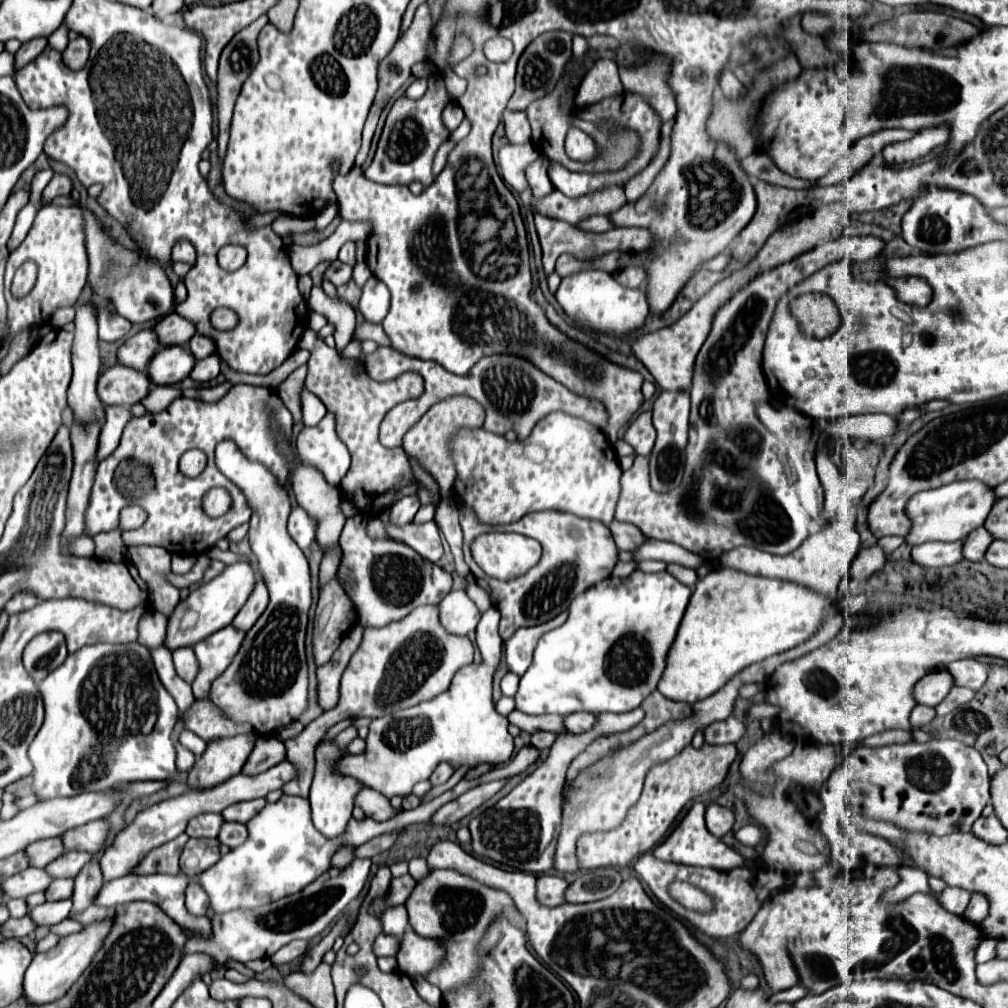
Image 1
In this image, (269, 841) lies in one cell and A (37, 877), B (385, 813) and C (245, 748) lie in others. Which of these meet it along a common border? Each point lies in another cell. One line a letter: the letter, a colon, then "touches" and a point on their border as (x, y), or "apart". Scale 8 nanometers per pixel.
A: apart
B: touches (383, 820)
C: apart

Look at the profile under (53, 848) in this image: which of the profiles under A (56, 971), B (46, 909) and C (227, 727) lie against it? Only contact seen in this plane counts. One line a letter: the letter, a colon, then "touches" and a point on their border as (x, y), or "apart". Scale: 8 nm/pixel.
A: apart
B: apart
C: apart

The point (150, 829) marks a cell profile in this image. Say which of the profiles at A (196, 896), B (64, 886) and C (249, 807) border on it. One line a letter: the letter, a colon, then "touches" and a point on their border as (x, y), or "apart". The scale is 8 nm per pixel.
A: apart
B: apart
C: touches (242, 801)

